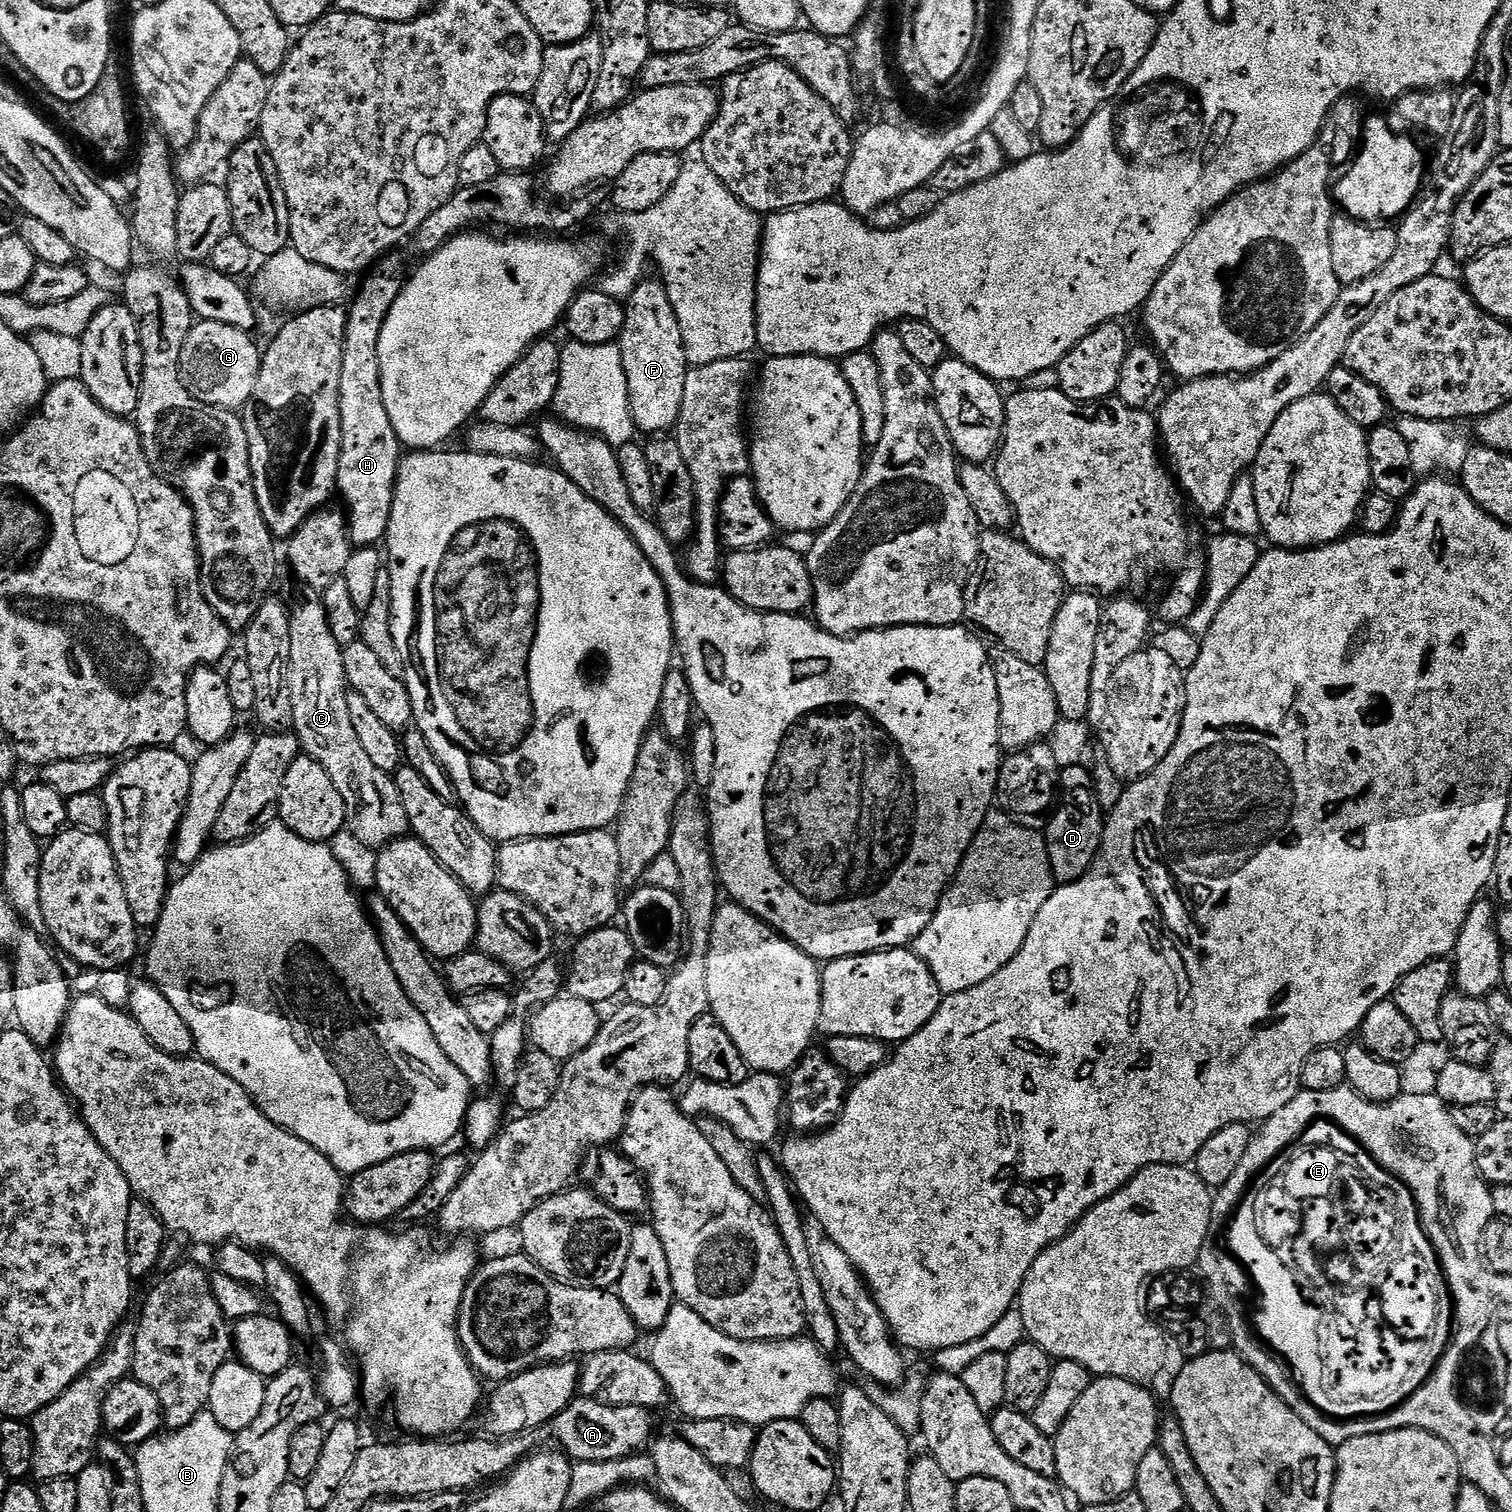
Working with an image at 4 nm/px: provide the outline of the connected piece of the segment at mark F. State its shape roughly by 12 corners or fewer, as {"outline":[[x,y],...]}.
{"outline":[[660,278],[624,304],[632,421],[668,434],[690,371]]}

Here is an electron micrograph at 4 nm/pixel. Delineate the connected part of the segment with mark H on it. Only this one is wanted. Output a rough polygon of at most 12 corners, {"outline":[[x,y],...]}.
{"outline":[[383,257],[347,311],[336,483],[357,549],[387,537],[402,445],[378,358],[406,283]]}

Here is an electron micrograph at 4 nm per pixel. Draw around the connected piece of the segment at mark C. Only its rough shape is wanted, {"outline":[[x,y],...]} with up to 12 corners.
{"outline":[[319,599],[290,615],[294,735],[373,850],[410,829],[350,723],[344,648]]}

